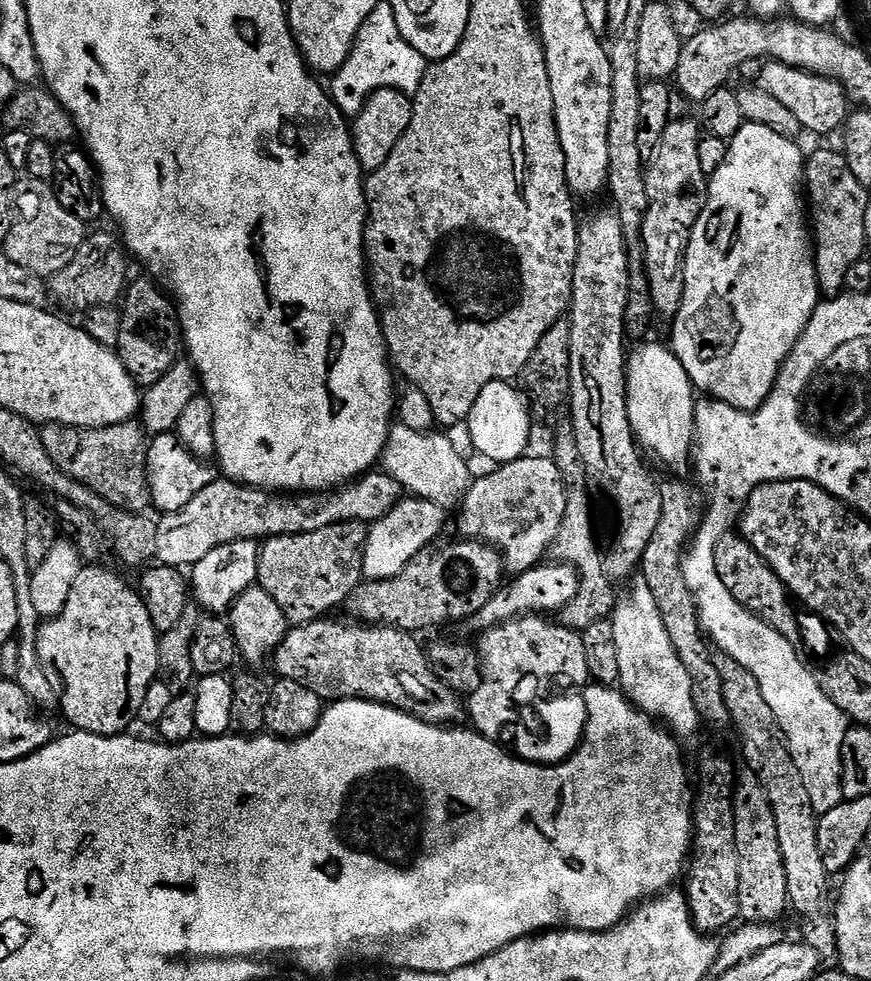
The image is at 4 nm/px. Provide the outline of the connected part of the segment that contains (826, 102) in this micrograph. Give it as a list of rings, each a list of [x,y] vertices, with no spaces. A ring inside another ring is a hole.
[[[768,62],[761,67],[758,86],[766,90],[766,94],[778,98],[786,110],[791,110],[805,133],[839,133],[850,115],[850,101],[844,87],[828,76],[815,76],[813,72],[804,72],[801,68]]]

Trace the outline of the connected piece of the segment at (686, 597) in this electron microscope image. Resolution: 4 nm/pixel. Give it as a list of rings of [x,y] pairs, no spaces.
[[[668,484],[665,488],[663,485],[659,489],[658,498],[662,502],[662,515],[660,515],[658,522],[658,530],[654,530],[654,534],[642,554],[638,572],[646,582],[646,586],[650,586],[650,594],[654,594],[654,603],[658,606],[658,614],[662,614],[662,623],[666,626],[666,634],[670,634],[670,642],[673,644],[674,650],[678,650],[678,658],[682,658],[682,666],[686,666],[686,674],[690,674],[694,706],[698,710],[701,721],[705,725],[713,724],[716,728],[725,727],[727,729],[731,725],[732,719],[724,705],[722,678],[716,669],[713,651],[711,653],[708,650],[710,646],[701,629],[700,619],[696,613],[696,603],[690,594],[690,586],[686,586],[686,578],[680,574],[680,567],[684,564],[686,555],[686,545],[698,531],[698,512],[696,516],[696,508],[692,505],[692,496],[680,484]]]

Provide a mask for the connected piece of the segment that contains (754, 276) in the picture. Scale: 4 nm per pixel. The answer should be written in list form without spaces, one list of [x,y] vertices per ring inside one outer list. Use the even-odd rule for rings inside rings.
[[[745,122],[728,145],[726,162],[722,162],[722,166],[718,166],[718,170],[708,181],[708,201],[704,203],[702,214],[692,231],[692,237],[688,239],[688,249],[684,251],[682,273],[684,293],[680,308],[671,321],[673,324],[670,347],[682,362],[687,376],[691,378],[693,387],[699,393],[709,396],[711,399],[726,402],[728,405],[746,412],[756,411],[764,404],[776,384],[780,368],[786,362],[790,350],[794,350],[798,338],[806,330],[817,304],[822,299],[820,284],[816,280],[816,257],[810,231],[810,220],[806,215],[806,181],[804,179],[806,156],[805,153],[800,153],[800,148],[796,143],[797,141],[793,137],[778,134],[774,130],[770,130],[770,126],[758,126]]]

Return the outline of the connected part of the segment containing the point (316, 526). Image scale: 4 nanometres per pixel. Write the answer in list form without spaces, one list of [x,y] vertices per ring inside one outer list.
[[[373,470],[341,487],[327,492],[309,492],[307,494],[273,494],[262,488],[250,488],[247,484],[238,484],[234,480],[218,478],[202,494],[196,495],[191,502],[186,502],[182,510],[161,515],[160,525],[154,528],[154,556],[165,568],[187,569],[202,562],[210,550],[226,546],[239,540],[263,542],[269,536],[293,536],[314,530],[326,530],[326,526],[338,524],[341,520],[361,520],[369,526],[392,510],[402,499],[400,483],[383,470]]]

